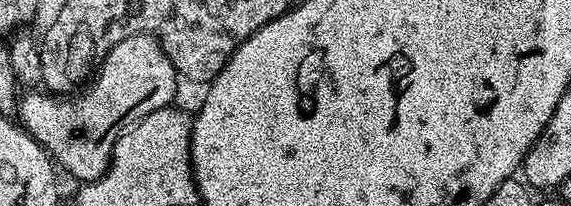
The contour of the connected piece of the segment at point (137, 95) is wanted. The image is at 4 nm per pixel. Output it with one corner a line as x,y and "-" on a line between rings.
143,31
105,50
85,91
73,99
59,99
49,91
23,92
16,117
22,128
46,148
63,174
71,173
78,183
85,183
106,174
116,139
152,111
167,108
177,85
180,78
157,36

